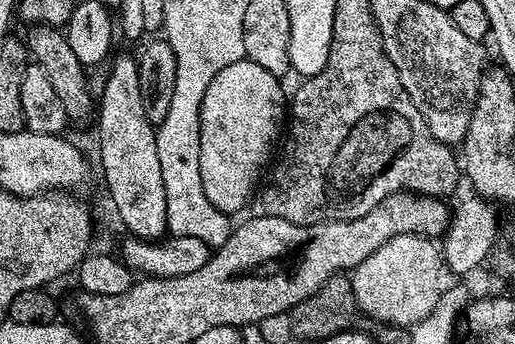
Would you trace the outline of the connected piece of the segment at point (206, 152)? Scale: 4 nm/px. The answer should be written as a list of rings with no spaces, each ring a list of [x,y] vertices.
[[[245,58],[214,74],[214,82],[206,86],[200,115],[202,190],[218,210],[229,214],[242,211],[256,188],[260,171],[264,167],[265,171],[273,159],[286,120],[286,92],[284,96],[280,84],[270,70],[262,70]]]

